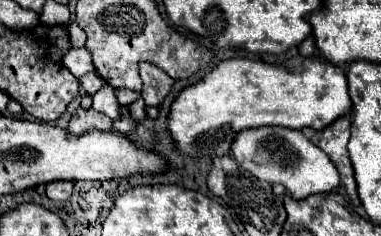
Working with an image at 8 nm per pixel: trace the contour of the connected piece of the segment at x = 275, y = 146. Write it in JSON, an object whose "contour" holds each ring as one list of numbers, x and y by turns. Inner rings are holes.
{"contour":[[259,127,245,129,231,145,235,161,267,183,281,183,295,199,305,199,315,193,331,193,339,187,339,173,327,153,313,145,301,131,283,127]]}

